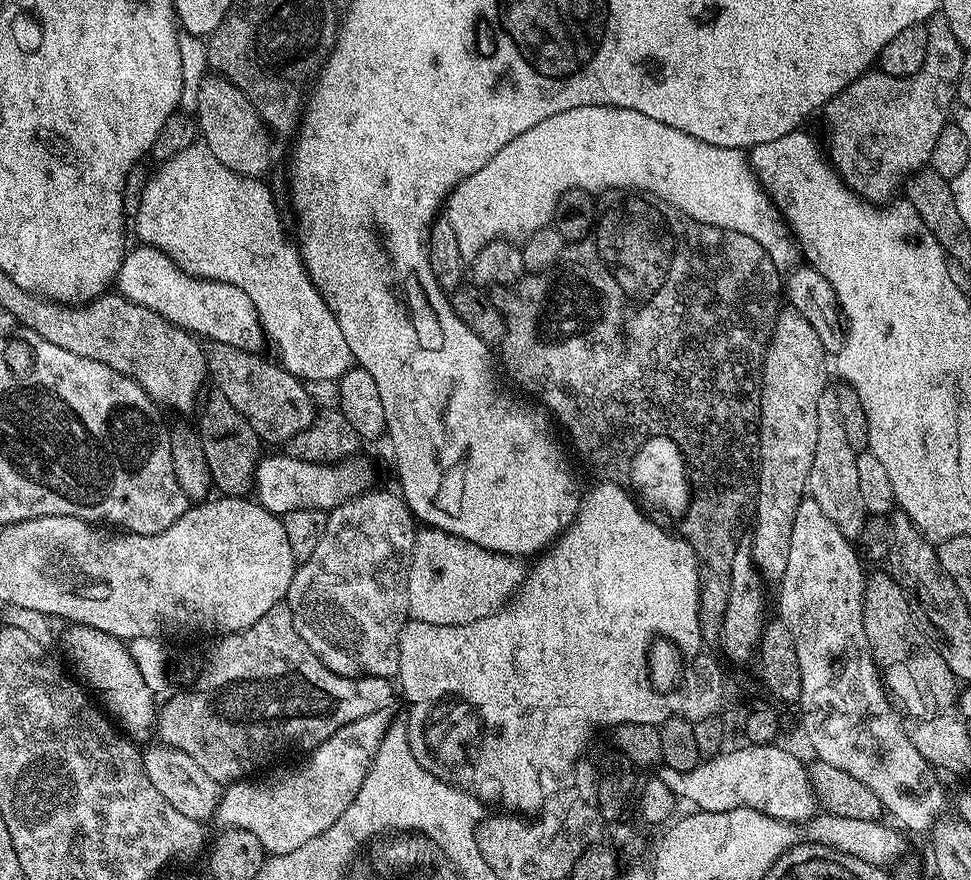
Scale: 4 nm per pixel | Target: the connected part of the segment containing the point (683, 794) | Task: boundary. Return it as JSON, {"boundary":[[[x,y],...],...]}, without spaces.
{"boundary":[[[779,743],[745,744],[736,750],[723,751],[711,759],[703,759],[697,767],[688,772],[679,772],[675,768],[661,765],[656,778],[665,783],[668,790],[676,794],[677,799],[692,802],[695,809],[708,813],[725,813],[726,810],[752,808],[770,814],[771,817],[792,823],[804,824],[814,818],[818,810],[818,801],[812,789],[811,777],[807,767],[790,751],[778,746]]]}

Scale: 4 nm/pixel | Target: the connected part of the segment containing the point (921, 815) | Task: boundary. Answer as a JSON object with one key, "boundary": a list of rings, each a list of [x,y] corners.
{"boundary":[[[811,498],[801,500],[796,513],[794,514],[794,522],[792,523],[792,533],[790,534],[790,554],[786,558],[786,574],[778,581],[780,588],[780,612],[779,619],[786,622],[786,626],[790,626],[790,630],[794,634],[794,642],[798,650],[798,666],[802,670],[802,686],[800,687],[800,698],[798,707],[804,711],[804,728],[808,731],[808,740],[812,743],[812,748],[816,751],[815,759],[822,764],[830,766],[838,766],[838,770],[846,770],[846,774],[850,774],[853,778],[858,778],[858,782],[870,786],[870,790],[874,790],[874,794],[878,794],[881,805],[889,812],[897,816],[900,820],[905,820],[910,827],[916,832],[931,833],[933,826],[938,819],[936,808],[940,808],[944,804],[944,788],[940,785],[940,780],[935,776],[937,773],[928,761],[924,760],[918,750],[911,744],[905,725],[896,718],[892,713],[892,708],[888,705],[888,696],[884,693],[885,681],[882,679],[875,660],[868,650],[868,639],[866,638],[866,630],[862,622],[862,614],[864,613],[864,581],[865,573],[860,573],[861,557],[858,555],[858,548],[849,537],[842,534],[842,530],[834,523],[834,521],[821,510],[820,504]]]}

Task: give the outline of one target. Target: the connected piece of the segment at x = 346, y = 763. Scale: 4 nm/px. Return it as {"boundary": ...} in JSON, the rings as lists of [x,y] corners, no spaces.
{"boundary":[[[392,708],[374,710],[374,714],[366,714],[366,718],[350,722],[350,726],[342,726],[338,734],[307,753],[293,772],[277,780],[245,778],[227,785],[220,794],[215,823],[220,823],[221,829],[250,830],[250,834],[262,842],[265,853],[274,856],[290,854],[290,850],[298,850],[298,846],[310,842],[310,838],[318,838],[318,834],[330,830],[330,826],[346,814],[346,806],[354,802],[374,762],[374,754],[378,754],[378,746],[382,746],[386,730],[394,723],[392,714]]]}

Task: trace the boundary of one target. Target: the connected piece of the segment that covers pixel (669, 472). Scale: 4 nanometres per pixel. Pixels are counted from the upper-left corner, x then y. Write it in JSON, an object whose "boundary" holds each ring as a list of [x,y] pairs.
{"boundary":[[[654,440],[648,444],[646,450],[634,458],[634,464],[628,466],[626,486],[634,493],[635,499],[649,517],[676,530],[686,527],[688,520],[691,520],[698,487],[692,460],[684,446],[672,446],[666,440]]]}

